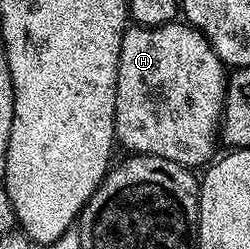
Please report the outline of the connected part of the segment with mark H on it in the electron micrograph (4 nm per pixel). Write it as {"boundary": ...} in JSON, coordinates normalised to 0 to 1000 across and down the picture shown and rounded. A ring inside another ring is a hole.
{"boundary":[[[688,92],[600,116],[528,96],[484,157],[464,570],[528,618],[592,614],[768,687],[792,683],[792,663],[824,667],[864,627],[860,562],[884,550],[912,305],[868,205],[772,104]]]}

